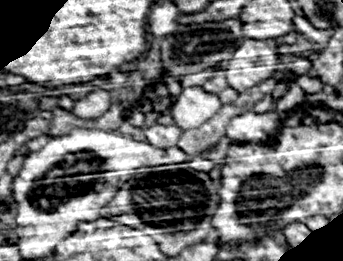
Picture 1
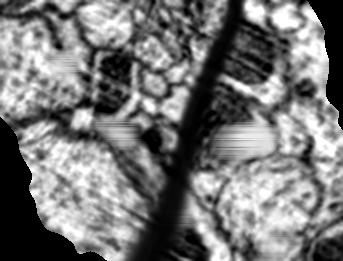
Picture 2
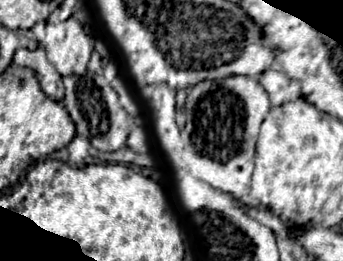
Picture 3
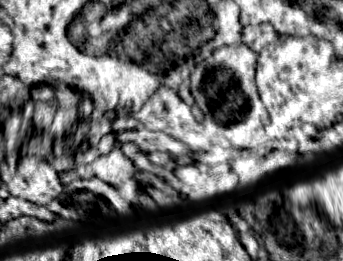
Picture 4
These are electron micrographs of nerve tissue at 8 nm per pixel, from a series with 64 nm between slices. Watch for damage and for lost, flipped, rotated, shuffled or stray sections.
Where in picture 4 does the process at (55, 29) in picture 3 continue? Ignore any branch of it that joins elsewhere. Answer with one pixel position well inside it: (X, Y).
(38, 184)

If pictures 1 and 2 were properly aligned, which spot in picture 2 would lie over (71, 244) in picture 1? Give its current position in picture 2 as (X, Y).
(239, 242)

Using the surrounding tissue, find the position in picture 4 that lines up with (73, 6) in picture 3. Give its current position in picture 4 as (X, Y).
(17, 148)

